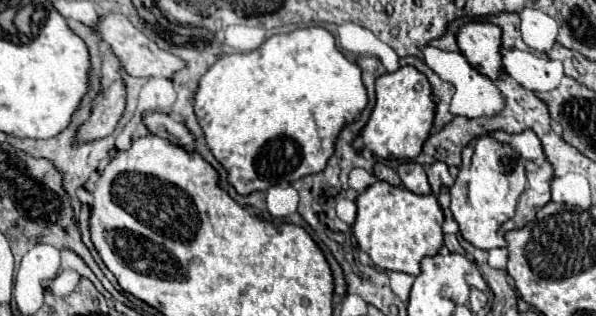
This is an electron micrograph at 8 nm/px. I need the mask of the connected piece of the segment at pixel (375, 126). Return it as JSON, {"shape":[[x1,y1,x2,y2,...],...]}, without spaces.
{"shape":[[411,65,401,67,395,73,385,73,381,77,377,77,377,81,375,81,375,97,377,97,377,101,369,115,369,121,361,129,361,133,355,137,353,147,357,151,369,149,379,159,391,159,391,157,393,159,415,159,421,153,421,147,433,127,433,93,429,89,427,77,421,75,417,69,413,69]]}

